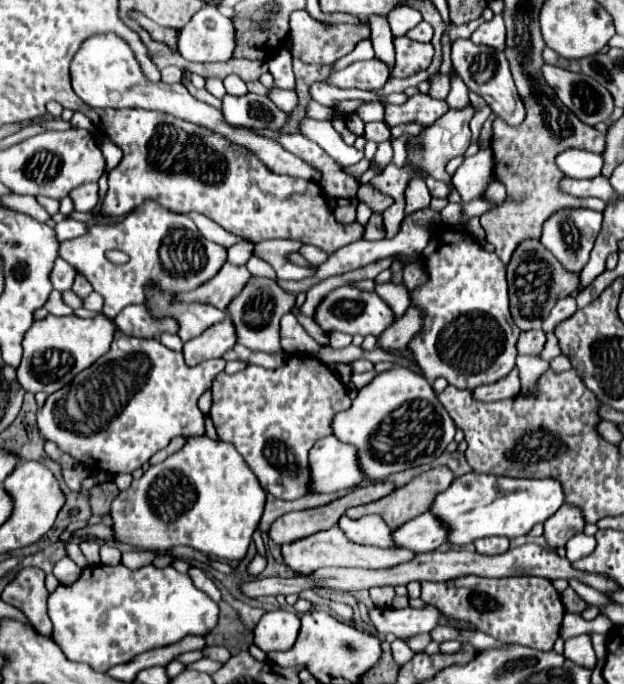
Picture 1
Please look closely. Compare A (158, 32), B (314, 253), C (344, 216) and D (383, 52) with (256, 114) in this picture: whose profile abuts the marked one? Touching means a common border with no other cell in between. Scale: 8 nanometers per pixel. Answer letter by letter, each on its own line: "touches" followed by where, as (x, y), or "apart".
A: apart
B: apart
C: apart
D: apart

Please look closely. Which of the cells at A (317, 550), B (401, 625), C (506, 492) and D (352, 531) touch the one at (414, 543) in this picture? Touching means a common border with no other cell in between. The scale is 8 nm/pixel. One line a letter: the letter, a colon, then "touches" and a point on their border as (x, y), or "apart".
A: touches (406, 549)
B: apart
C: touches (441, 523)
D: touches (391, 538)

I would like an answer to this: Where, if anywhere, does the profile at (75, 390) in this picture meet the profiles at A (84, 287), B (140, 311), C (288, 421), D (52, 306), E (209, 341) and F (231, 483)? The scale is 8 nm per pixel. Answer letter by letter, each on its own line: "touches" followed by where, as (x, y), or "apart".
A: apart
B: touches (135, 336)
C: touches (214, 377)
D: apart
E: touches (198, 363)
F: touches (195, 434)

